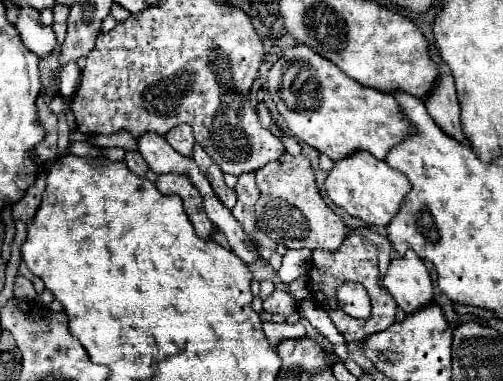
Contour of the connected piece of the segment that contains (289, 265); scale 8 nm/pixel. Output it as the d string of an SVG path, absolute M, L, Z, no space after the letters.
M289 249L283 255L283 265L279 269L279 279L283 283L291 283L297 277L303 277L309 273L309 259L311 259L311 251L309 249Z

